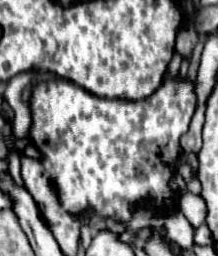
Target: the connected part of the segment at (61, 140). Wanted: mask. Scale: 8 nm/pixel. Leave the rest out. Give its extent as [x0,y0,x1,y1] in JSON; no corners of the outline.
[29,77,197,221]

